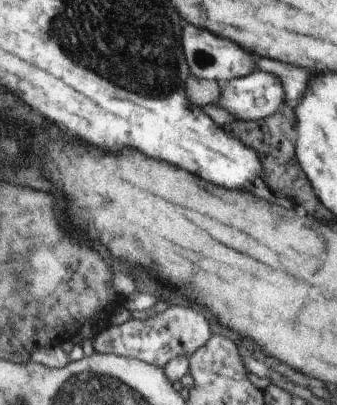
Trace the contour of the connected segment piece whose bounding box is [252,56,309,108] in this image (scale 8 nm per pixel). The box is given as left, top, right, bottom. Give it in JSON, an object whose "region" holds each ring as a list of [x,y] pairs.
{"region":[[[255,56],[252,57],[257,70],[273,74],[278,78],[284,92],[285,102],[289,107],[295,108],[303,90],[305,90],[305,82],[309,78],[309,72],[295,68],[295,66],[289,66],[289,64],[283,64],[283,62],[277,62],[277,60],[271,60],[271,58],[257,60]]]}

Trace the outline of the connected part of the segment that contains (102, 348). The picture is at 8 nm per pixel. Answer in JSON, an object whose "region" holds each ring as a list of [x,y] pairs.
{"region":[[[168,305],[161,313],[155,313],[146,320],[129,319],[120,325],[110,325],[104,330],[99,331],[90,338],[91,346],[95,353],[119,355],[139,359],[148,365],[162,367],[177,357],[191,357],[199,348],[206,344],[211,336],[212,322],[207,322],[205,316],[200,311],[195,312],[185,306]]]}

